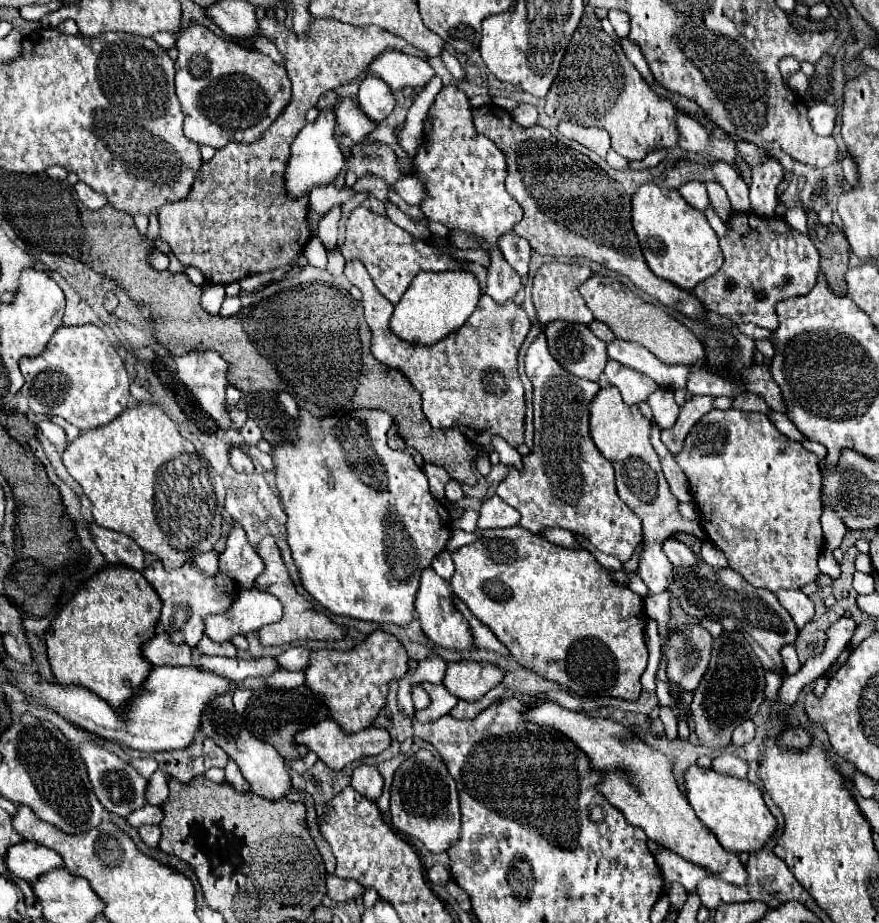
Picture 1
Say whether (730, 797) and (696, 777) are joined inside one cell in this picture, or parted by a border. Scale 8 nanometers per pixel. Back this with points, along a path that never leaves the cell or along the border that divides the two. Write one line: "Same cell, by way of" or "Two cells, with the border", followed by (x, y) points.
Same cell, by way of (705, 785)

